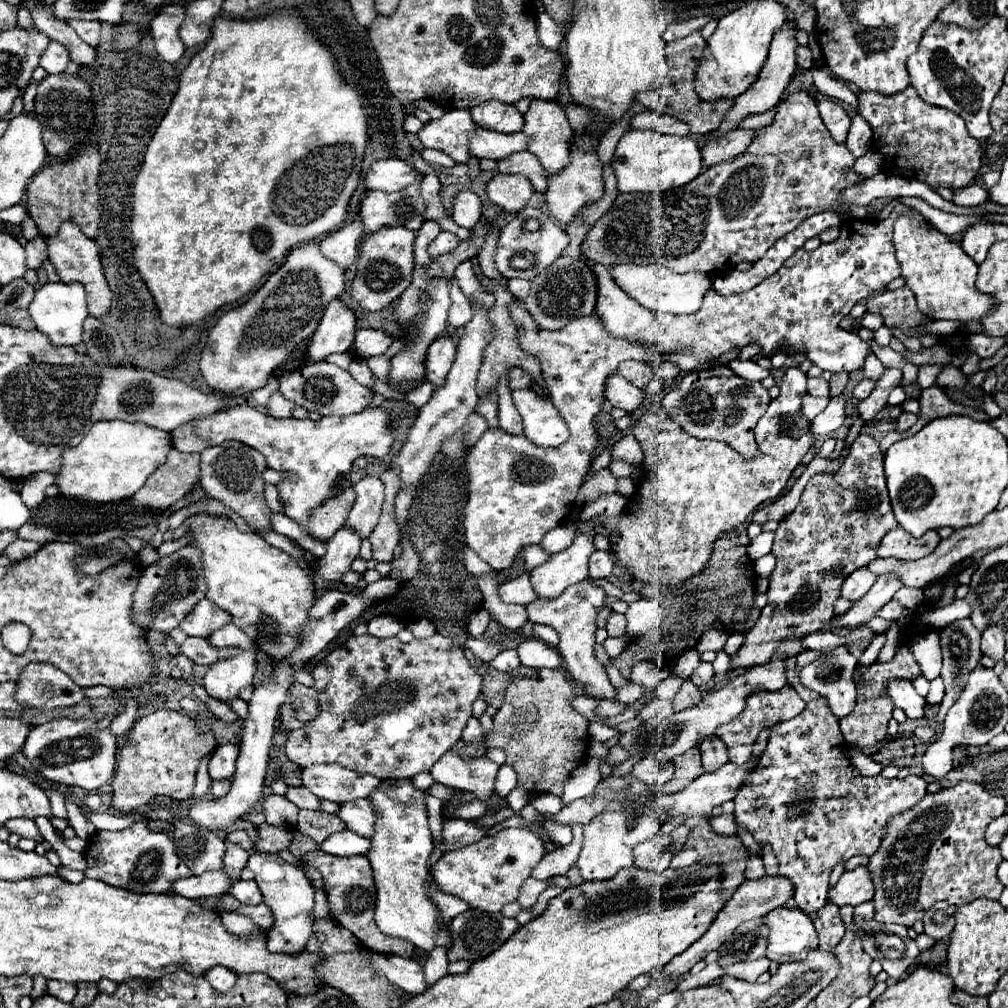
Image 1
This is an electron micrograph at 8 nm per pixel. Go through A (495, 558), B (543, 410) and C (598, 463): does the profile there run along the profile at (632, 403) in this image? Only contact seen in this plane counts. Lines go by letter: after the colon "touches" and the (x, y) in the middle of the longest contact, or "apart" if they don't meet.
A: touches (606, 383)
B: apart
C: apart

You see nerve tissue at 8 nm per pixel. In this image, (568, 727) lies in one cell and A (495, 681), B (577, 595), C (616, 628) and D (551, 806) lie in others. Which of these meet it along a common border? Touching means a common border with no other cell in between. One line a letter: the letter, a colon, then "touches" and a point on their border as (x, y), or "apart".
A: touches (510, 683)
B: touches (572, 681)
C: apart
D: touches (549, 793)

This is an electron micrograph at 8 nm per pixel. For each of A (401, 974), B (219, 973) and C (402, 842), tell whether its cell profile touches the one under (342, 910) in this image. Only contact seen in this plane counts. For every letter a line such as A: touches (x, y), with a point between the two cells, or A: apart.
A: touches (390, 954)
B: apart
C: touches (375, 908)

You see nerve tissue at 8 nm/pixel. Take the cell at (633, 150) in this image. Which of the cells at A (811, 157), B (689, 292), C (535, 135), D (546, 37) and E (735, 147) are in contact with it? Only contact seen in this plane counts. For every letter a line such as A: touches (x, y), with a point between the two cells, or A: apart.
A: touches (682, 185)
B: apart
C: apart
D: apart
E: touches (701, 160)

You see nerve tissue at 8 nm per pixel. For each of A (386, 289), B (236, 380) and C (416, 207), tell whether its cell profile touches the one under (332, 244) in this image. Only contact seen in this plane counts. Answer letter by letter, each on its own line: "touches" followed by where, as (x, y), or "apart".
A: touches (357, 247)
B: touches (329, 259)
C: touches (363, 224)

